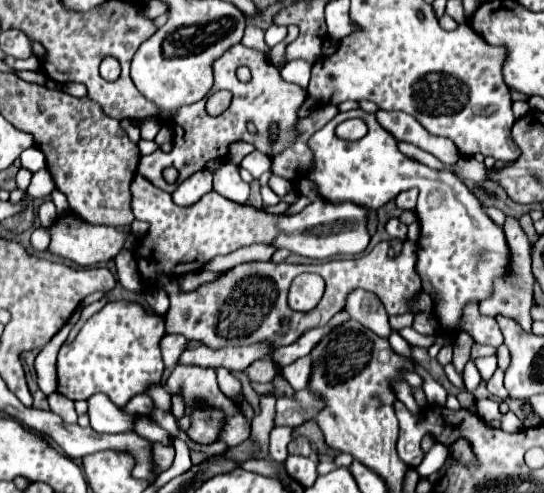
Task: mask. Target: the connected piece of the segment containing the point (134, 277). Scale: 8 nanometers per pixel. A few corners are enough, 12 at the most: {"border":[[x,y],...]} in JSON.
{"border":[[122,249],[114,261],[122,287],[138,293],[138,277],[134,255]]}

